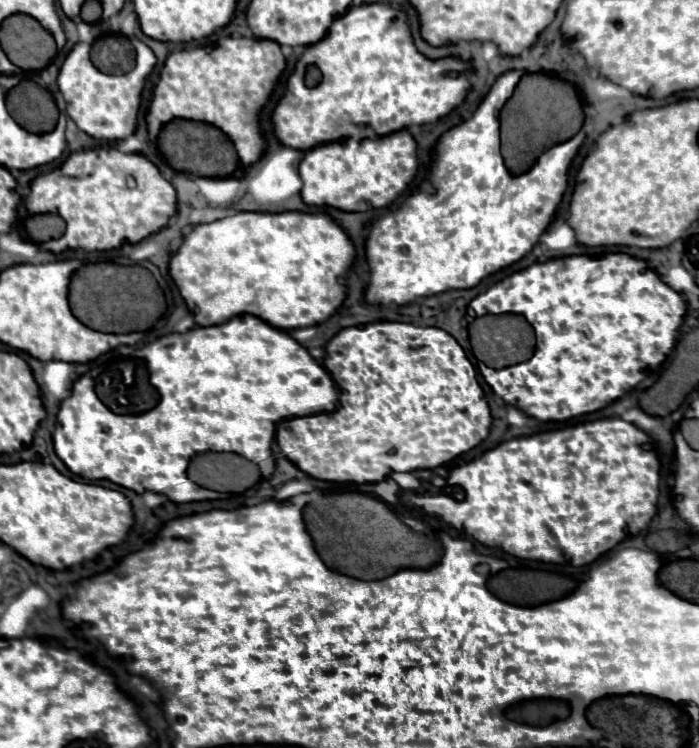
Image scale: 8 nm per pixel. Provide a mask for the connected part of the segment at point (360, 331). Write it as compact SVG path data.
M379 321L379 323L361 325L361 327L347 327L347 329L341 329L327 343L327 357L325 357L323 365L333 375L335 385L341 393L339 395L339 407L333 413L319 413L319 415L311 415L311 417L295 417L295 419L279 423L279 427L277 427L277 445L283 451L283 455L291 463L295 463L301 471L309 473L315 479L335 481L335 483L379 483L379 481L383 481L385 477L389 477L391 473L397 473L397 471L435 469L435 467L441 467L441 465L449 463L451 459L459 457L461 453L477 447L489 435L493 417L491 417L489 403L483 395L483 387L477 381L475 367L469 361L463 347L455 341L455 337L451 337L447 331L443 331L439 327L417 327L417 325L411 325L411 323L395 323L395 321Z

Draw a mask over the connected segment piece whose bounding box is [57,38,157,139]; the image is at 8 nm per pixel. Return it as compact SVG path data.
M132 39L137 51L137 65L131 73L125 75L105 75L101 73L89 57L89 43L77 43L73 51L67 55L61 71L59 71L59 91L67 101L67 115L77 123L81 131L95 139L125 139L133 135L137 127L137 113L141 105L141 93L149 73L153 71L157 57L155 53L143 45L138 39Z

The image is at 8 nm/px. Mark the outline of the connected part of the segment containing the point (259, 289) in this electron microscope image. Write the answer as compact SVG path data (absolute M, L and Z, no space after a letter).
M243 211L243 213L237 213L237 215L231 215L231 217L225 217L225 219L219 219L219 221L213 221L213 223L205 223L205 225L197 225L193 227L193 231L189 235L185 235L181 247L177 249L177 253L173 255L171 259L171 265L169 265L169 273L171 277L175 279L179 291L181 291L181 297L185 299L189 311L195 315L195 321L197 325L219 325L219 323L225 323L229 321L231 317L235 315L255 315L263 321L267 321L269 325L277 327L277 329L285 329L285 331L291 331L291 329L299 329L299 327L311 327L315 323L323 323L327 321L339 307L341 303L345 301L347 297L347 287L339 281L343 275L347 277L351 265L353 265L353 259L355 259L355 245L351 241L351 237L347 235L347 231L327 213L301 213L301 211L283 211L283 213L249 213L249 211Z

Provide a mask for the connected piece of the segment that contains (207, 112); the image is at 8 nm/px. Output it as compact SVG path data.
M225 37L215 47L197 47L171 53L161 69L153 101L149 105L147 127L151 139L171 119L195 119L223 129L235 143L243 165L261 159L267 143L259 131L259 115L269 101L287 61L279 43L269 39Z

